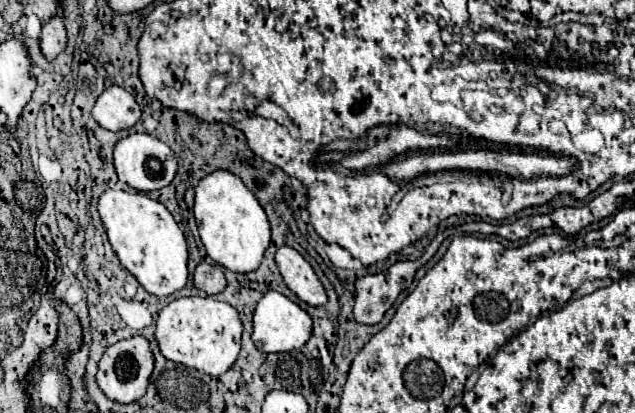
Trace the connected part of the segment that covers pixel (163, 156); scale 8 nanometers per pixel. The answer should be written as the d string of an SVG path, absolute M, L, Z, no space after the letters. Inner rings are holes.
M131 133L115 145L115 169L123 183L137 191L157 191L167 187L177 173L177 159L169 145L149 133Z

